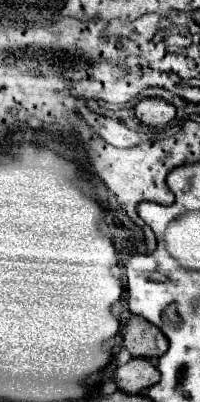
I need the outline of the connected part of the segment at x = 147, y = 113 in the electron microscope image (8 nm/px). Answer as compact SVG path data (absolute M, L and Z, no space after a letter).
M144 98L136 104L134 108L136 118L152 128L158 126L166 126L174 116L176 116L176 108L172 104L168 104L166 100L160 98Z

